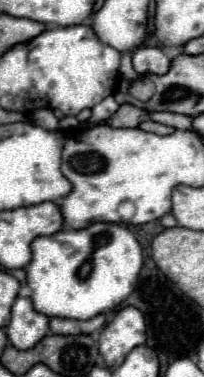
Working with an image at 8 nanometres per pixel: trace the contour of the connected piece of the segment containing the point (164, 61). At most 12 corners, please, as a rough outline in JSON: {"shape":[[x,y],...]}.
{"shape":[[140,47],[132,53],[138,75],[162,75],[170,57],[160,47]]}

